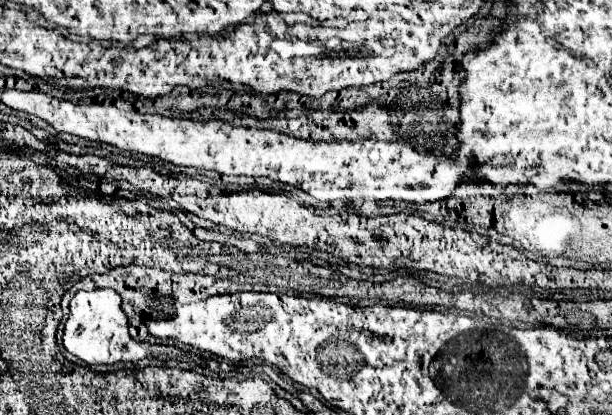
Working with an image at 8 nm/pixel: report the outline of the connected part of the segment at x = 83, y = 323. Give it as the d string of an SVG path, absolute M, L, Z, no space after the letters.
M79 290L69 302L69 318L63 330L63 346L67 352L77 356L89 366L97 364L115 364L115 362L137 362L145 356L161 356L167 358L169 352L179 356L187 356L185 350L175 346L161 346L161 344L145 344L133 342L127 332L125 314L121 314L121 296L115 290Z

